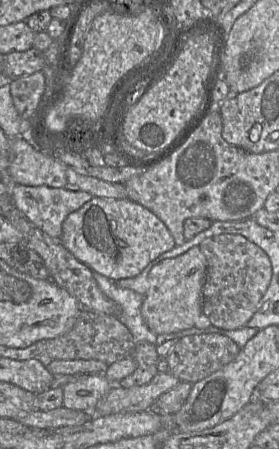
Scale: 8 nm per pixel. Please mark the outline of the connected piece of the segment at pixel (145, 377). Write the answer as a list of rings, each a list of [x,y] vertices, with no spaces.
[[[148,342],[137,343],[131,356],[136,361],[136,369],[131,375],[119,382],[118,385],[123,388],[148,384],[158,373],[158,353],[155,344]]]

